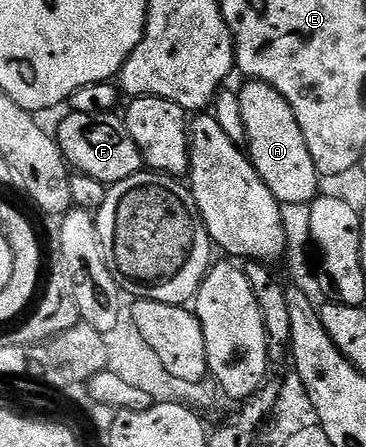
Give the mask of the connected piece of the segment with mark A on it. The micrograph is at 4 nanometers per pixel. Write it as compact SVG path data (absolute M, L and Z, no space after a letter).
M249 79L244 84L237 98L239 108L243 110L243 127L247 127L247 156L259 179L267 183L267 191L271 191L282 205L310 204L319 193L319 174L315 159L311 159L311 151L307 151L299 119L295 119L295 111L291 111L291 103L287 103L287 99L267 83Z

